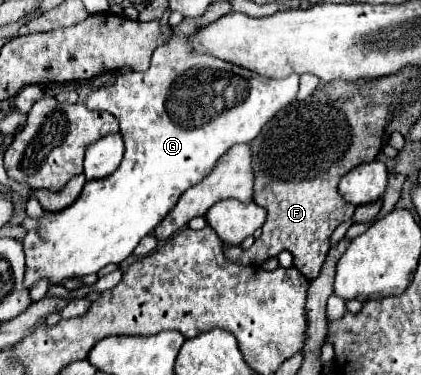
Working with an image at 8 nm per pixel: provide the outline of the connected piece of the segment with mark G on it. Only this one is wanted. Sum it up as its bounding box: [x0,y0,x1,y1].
[22,37,298,291]

